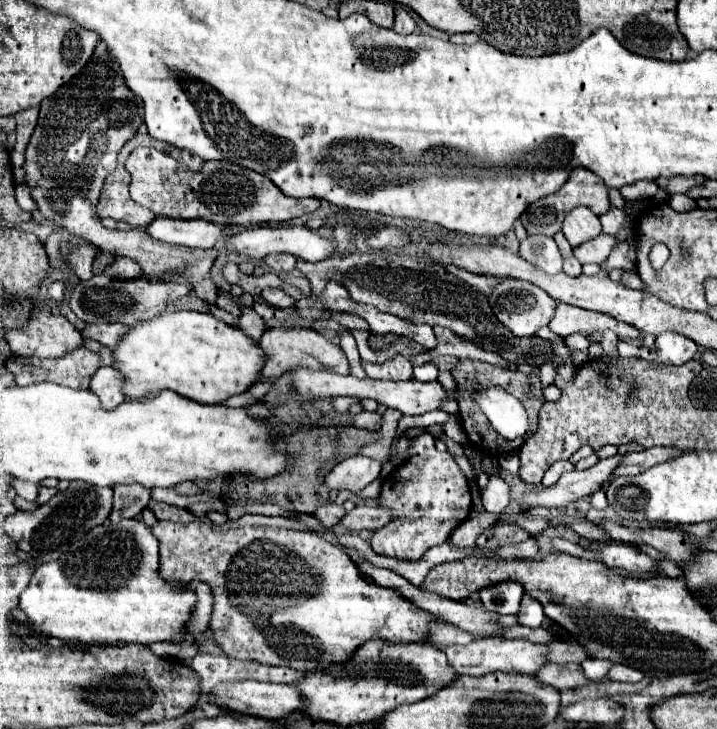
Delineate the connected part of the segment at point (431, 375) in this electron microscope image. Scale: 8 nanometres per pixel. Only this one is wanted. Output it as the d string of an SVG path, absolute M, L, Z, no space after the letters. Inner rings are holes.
M425 363L425 365L421 365L421 367L415 367L415 379L419 379L419 381L433 381L433 379L437 379L437 367L433 365L433 363Z

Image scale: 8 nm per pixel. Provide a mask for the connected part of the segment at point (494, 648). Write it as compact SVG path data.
M477 639L469 645L449 645L445 647L447 659L459 675L487 675L493 671L517 671L517 673L537 673L547 665L547 647L531 643L525 639Z

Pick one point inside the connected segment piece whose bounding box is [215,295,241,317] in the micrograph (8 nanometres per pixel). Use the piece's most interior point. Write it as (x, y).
(225, 302)

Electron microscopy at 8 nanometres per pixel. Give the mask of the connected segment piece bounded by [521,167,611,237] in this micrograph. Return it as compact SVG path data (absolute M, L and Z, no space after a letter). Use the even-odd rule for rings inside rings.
M575 167L575 169L571 171L567 183L565 183L557 193L551 193L551 195L547 195L547 197L531 203L531 205L527 207L527 211L521 215L521 223L523 223L523 227L527 229L527 233L541 233L541 235L553 237L557 231L561 231L561 223L563 223L565 215L567 215L571 209L579 207L579 205L589 207L595 215L603 215L603 213L611 207L609 195L607 195L607 187L605 187L603 179L597 177L595 173L591 173L591 171L585 169L585 167Z

